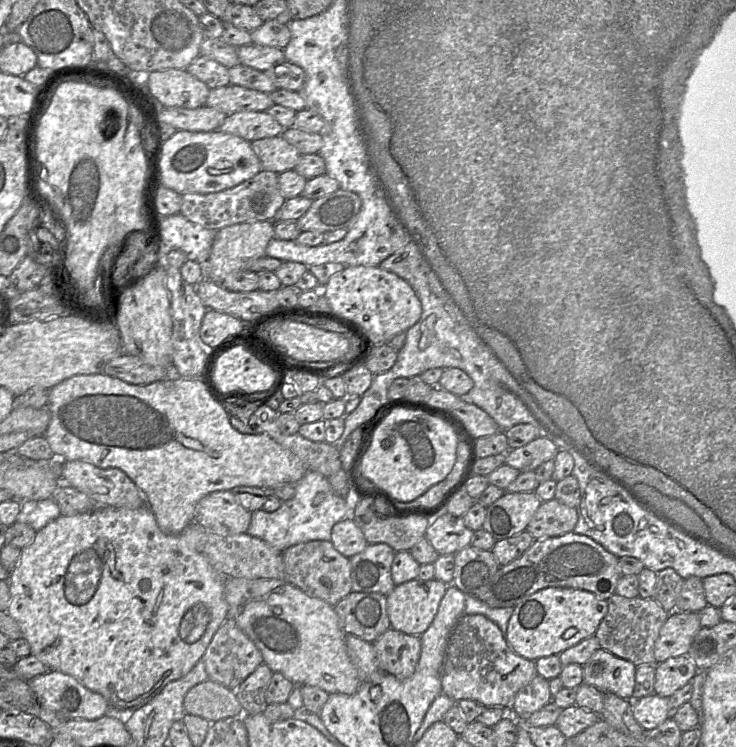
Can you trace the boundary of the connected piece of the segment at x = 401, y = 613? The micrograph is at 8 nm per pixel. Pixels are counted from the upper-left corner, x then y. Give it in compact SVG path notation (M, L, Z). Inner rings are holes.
M435 578L412 579L386 595L391 628L408 635L421 636L437 614L448 585Z

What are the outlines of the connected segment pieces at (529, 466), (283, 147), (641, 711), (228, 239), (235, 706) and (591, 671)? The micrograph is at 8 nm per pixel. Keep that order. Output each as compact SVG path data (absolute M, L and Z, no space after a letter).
M539 435L523 447L509 449L505 454L505 464L520 473L535 471L542 463L553 460L559 449L546 435Z
M281 135L254 140L250 143L264 170L279 174L294 169L299 161L300 153Z
M653 693L633 701L632 712L637 723L645 730L652 731L672 717L668 698Z
M274 221L245 222L226 226L217 231L209 259L205 266L205 277L222 284L225 277L234 271L248 270L248 262L253 262L266 255L266 248L274 238Z
M210 679L195 685L187 692L184 698L184 709L185 713L202 717L210 723L229 717L241 717L244 714L235 692Z
M598 649L583 665L583 683L622 699L631 699L636 666L612 653Z

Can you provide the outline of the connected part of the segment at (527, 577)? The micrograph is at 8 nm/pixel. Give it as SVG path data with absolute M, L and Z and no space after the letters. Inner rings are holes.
M573 531L564 535L537 539L517 559L500 566L492 579L478 588L475 597L491 607L515 607L523 598L546 588L585 590L598 599L608 600L621 575L616 556L588 536Z

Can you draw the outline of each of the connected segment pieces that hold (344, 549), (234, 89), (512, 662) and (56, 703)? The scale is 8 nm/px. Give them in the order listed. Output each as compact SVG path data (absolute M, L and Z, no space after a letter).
M346 517L332 527L330 541L338 552L348 558L360 553L368 545L353 517Z
M228 84L209 90L205 105L225 115L243 111L266 111L273 105L268 93Z
M464 614L453 628L448 639L441 673L441 693L456 703L463 699L470 699L478 704L502 707L508 709L509 712L516 694L537 675L535 662L516 654L500 628L493 621L481 614Z
M49 670L29 680L28 684L39 703L55 712L63 721L73 719L96 720L108 714L109 703L107 700L101 694L88 689L70 675Z

